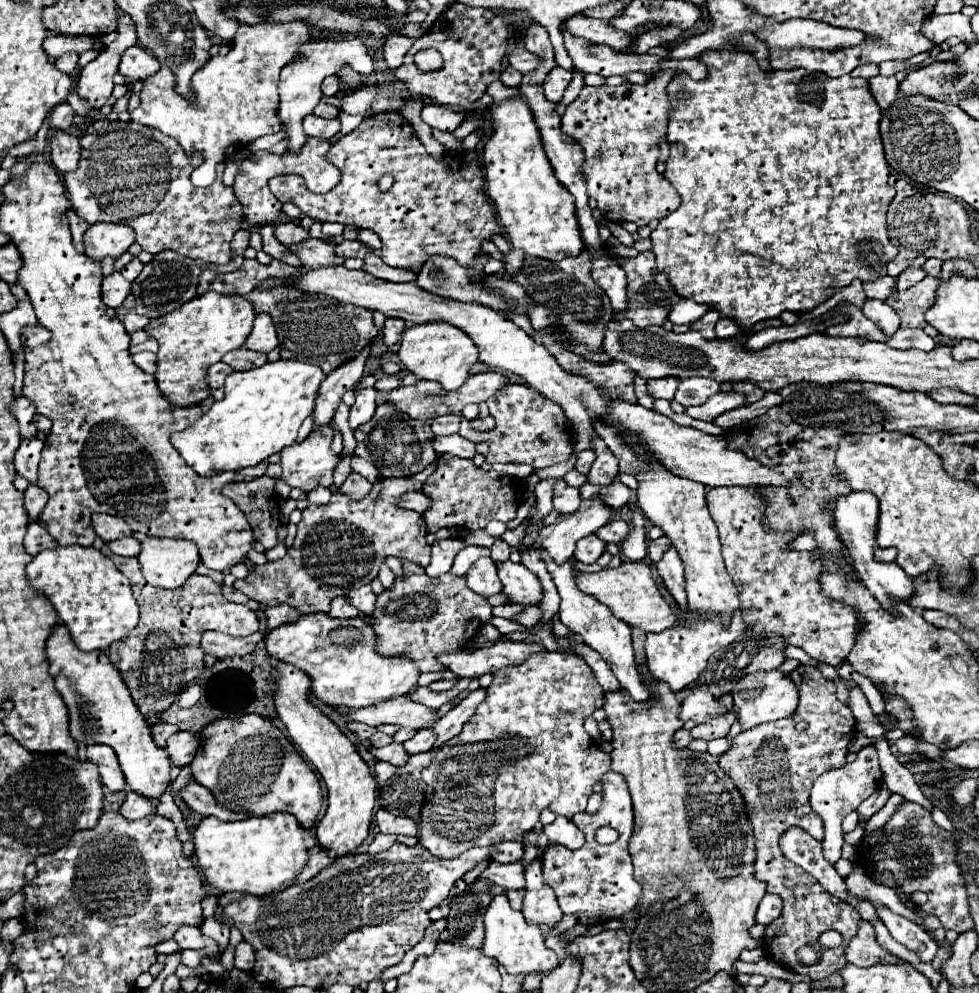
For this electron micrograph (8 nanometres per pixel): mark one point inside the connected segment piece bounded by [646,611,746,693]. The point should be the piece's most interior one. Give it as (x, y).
(677, 656)

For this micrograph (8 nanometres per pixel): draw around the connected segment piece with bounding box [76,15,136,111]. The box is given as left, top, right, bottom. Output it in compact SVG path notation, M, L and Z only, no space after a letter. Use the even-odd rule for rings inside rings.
M124 15L120 17L118 39L106 45L100 55L80 71L76 93L88 101L92 109L98 111L108 101L114 87L112 77L118 73L120 57L132 45L136 45L136 27L132 25L132 19Z

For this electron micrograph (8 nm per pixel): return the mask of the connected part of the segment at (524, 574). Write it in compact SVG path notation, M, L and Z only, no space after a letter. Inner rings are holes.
M504 561L498 565L498 577L504 585L504 593L512 603L538 605L542 601L542 585L538 577L528 571L522 563Z

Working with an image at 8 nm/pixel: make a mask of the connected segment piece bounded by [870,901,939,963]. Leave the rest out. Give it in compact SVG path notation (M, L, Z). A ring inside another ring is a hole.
M870 901L870 903L874 905L878 917L882 919L882 923L888 927L890 935L898 943L902 943L904 947L916 951L920 955L920 959L926 961L926 963L934 959L934 955L939 949L938 943L920 925L896 915L896 913L892 913L888 907L884 907L884 905L876 903L876 901Z

